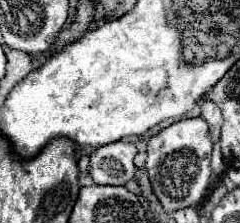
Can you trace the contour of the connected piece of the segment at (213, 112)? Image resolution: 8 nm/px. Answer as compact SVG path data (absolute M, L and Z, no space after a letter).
M202 98L202 118L206 118L206 122L210 124L212 130L212 140L220 138L220 128L222 128L222 110L208 98Z

